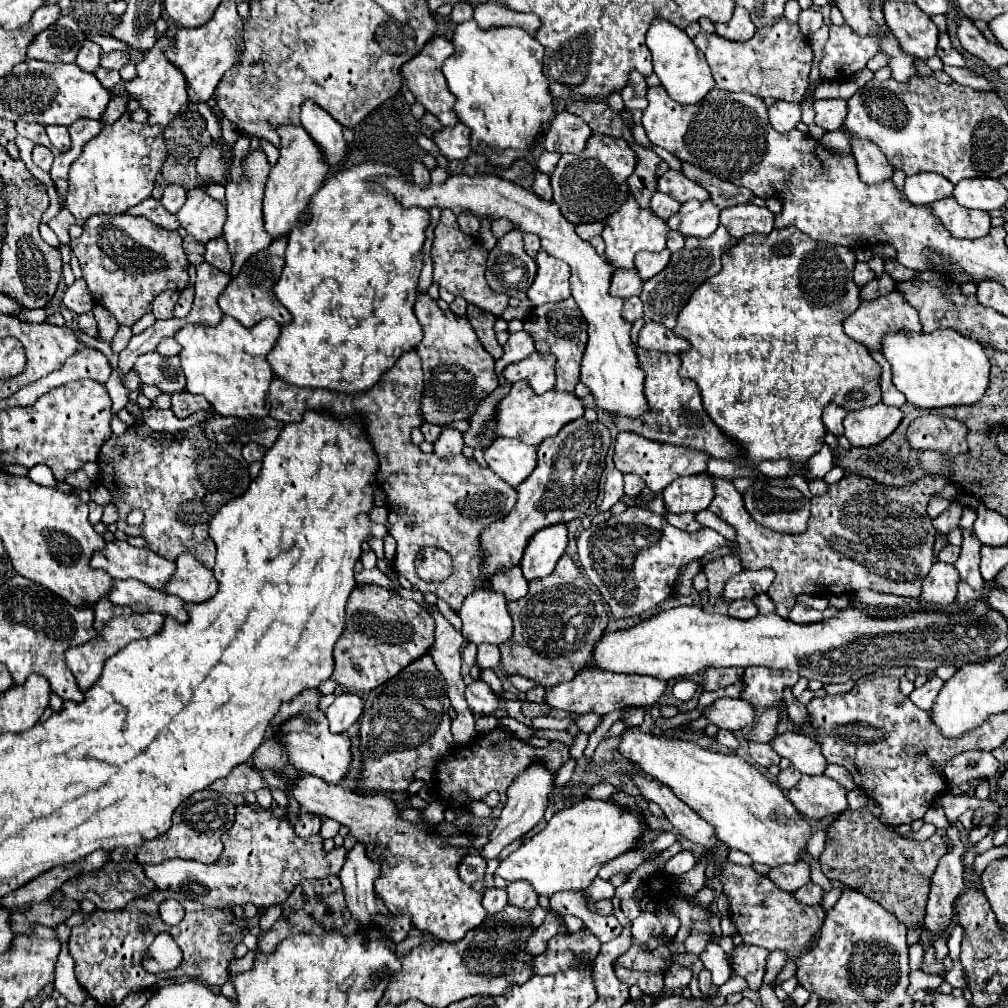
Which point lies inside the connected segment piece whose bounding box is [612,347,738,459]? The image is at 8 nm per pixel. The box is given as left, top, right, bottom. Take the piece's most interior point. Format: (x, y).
(676, 416)

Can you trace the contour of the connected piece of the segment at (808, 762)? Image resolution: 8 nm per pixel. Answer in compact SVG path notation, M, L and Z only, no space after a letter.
M776 733L768 743L780 757L788 757L792 765L804 775L822 775L826 769L826 759L820 745L798 733Z

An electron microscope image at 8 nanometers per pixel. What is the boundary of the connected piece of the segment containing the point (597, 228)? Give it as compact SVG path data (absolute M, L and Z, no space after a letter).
M584 223L584 225L576 225L576 233L578 233L580 239L584 239L584 241L590 241L592 237L600 235L602 229L604 229L602 223Z

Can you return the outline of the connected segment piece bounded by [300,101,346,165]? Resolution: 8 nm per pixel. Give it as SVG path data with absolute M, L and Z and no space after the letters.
M304 101L300 107L300 119L302 127L308 129L310 137L320 145L326 163L336 165L346 149L340 123L330 113L324 113L324 109L320 109L314 101Z

